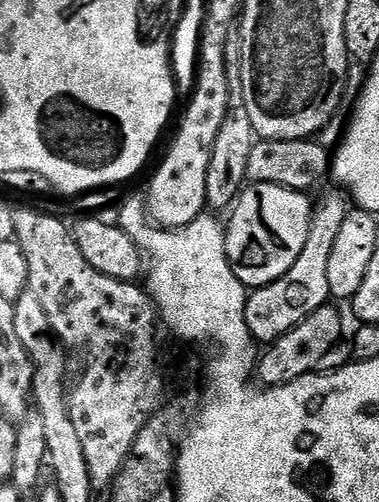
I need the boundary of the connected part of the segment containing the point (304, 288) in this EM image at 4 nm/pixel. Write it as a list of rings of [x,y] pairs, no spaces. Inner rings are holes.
[[[343,192],[340,193],[328,193],[320,202],[315,202],[310,231],[306,235],[306,247],[302,247],[302,255],[294,259],[294,267],[290,267],[290,271],[286,271],[286,275],[282,275],[274,283],[249,292],[246,327],[250,327],[250,335],[258,343],[277,341],[279,337],[286,335],[286,331],[298,327],[302,319],[314,315],[314,311],[329,304],[332,292],[330,283],[326,280],[326,267],[330,263],[334,239],[338,236],[342,223],[346,223],[350,208],[349,198]]]

